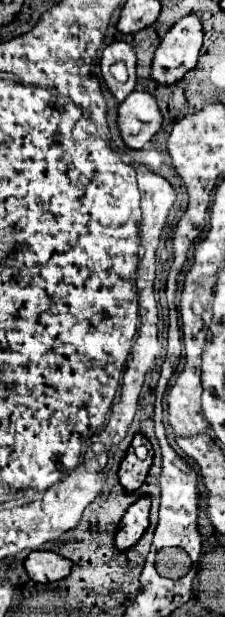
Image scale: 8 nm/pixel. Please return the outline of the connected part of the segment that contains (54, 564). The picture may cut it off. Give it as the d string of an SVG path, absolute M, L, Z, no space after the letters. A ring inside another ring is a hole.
M31 551L25 559L27 575L37 583L51 583L71 573L73 561L53 551Z

